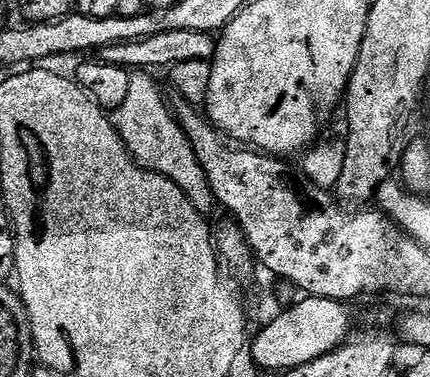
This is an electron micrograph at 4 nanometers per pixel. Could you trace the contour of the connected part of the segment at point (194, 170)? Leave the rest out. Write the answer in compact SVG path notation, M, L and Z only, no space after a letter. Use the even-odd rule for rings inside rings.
M132 71L129 79L131 80L128 89L127 99L123 100L123 104L119 109L113 112L113 123L117 129L117 134L128 149L130 155L137 163L145 170L151 170L157 174L161 174L171 181L191 200L193 205L200 214L209 216L211 212L216 211L216 198L213 194L213 189L210 188L209 181L206 178L206 173L203 172L202 165L199 164L198 158L194 154L194 149L191 148L190 141L187 140L186 134L178 124L176 118L173 117L170 105L165 102L156 82L153 80L154 75L148 71Z

